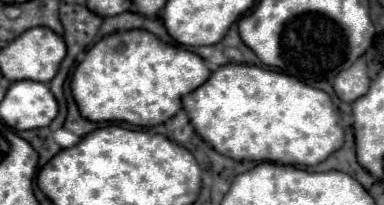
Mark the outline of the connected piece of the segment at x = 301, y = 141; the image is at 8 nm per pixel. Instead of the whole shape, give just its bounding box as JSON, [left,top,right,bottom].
[182,64,344,166]

